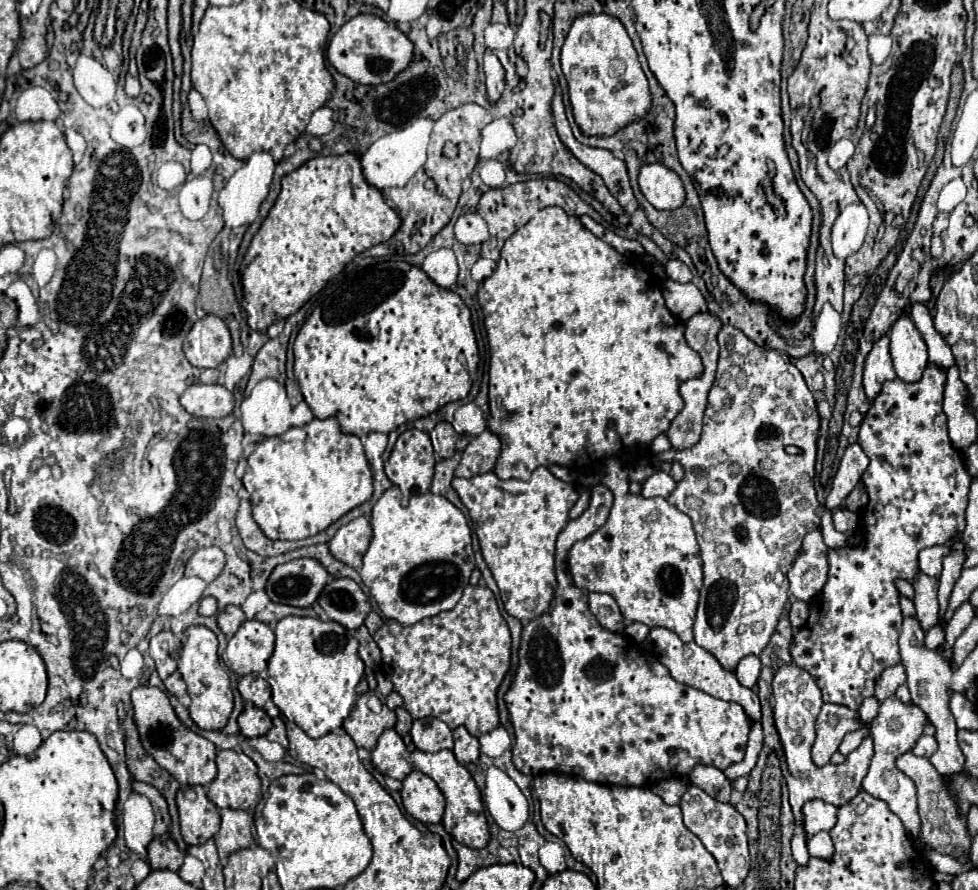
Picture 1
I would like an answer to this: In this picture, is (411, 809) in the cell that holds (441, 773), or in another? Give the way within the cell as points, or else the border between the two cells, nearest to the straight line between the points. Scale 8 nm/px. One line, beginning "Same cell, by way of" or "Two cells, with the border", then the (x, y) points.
Two cells, with the border (413, 770), (421, 771), (424, 775), (431, 777), (444, 794), (445, 813), (442, 822)

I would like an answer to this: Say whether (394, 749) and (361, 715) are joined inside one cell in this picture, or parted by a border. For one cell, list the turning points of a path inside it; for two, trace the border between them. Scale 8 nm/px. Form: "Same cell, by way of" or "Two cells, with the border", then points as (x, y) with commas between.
Two cells, with the border (371, 751), (374, 750), (374, 747), (378, 742), (378, 737), (380, 737), (380, 735), (382, 735), (382, 733), (386, 729), (394, 728)

